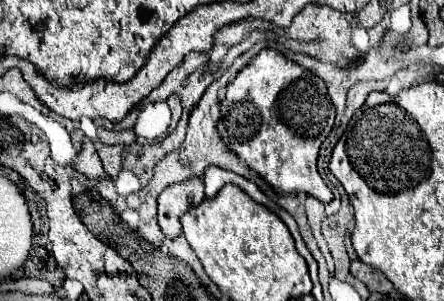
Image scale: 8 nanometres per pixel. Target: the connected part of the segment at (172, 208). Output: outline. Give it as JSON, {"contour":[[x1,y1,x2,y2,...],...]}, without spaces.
{"contour":[[191,177,185,183,175,183,159,195,159,227,167,237,177,237,181,233,179,217,189,209,189,205,203,201,203,179]]}

